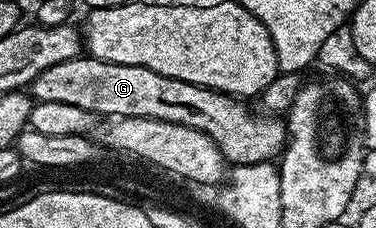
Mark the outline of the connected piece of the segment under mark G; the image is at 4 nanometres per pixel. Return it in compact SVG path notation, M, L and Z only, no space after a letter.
M89 54L48 66L48 70L34 80L32 96L37 102L80 106L80 110L88 110L102 118L143 116L192 127L206 134L221 150L224 160L234 166L273 161L285 149L288 139L287 125L277 115L257 116L250 112L246 105L249 103L239 97L201 88L192 82L180 82L144 66L104 62Z

